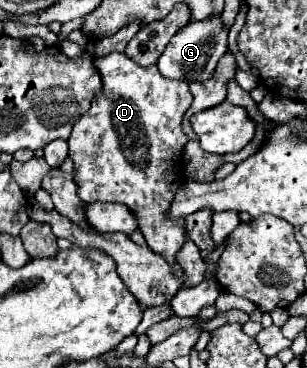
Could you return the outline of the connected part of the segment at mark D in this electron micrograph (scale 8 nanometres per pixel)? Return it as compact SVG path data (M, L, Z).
M111 52L101 58L93 58L95 68L101 74L103 88L95 94L91 108L77 120L73 132L69 136L69 156L75 164L73 180L77 184L77 194L83 202L121 202L125 204L137 218L139 232L145 236L147 246L161 254L173 256L187 240L185 218L169 218L171 202L177 190L185 184L183 168L181 168L181 152L189 138L181 130L183 116L189 110L193 96L189 92L189 82L185 80L171 80L161 76L159 68L153 66L139 66L129 60L125 54Z

